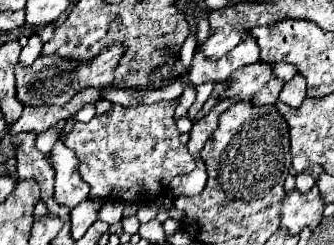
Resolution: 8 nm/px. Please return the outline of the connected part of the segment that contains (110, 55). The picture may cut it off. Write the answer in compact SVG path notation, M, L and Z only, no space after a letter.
M115 42L107 46L103 52L99 52L91 60L69 60L55 56L41 56L31 66L17 66L17 100L23 106L45 106L45 104L67 104L75 94L79 94L85 88L107 88L115 82L115 68L119 60L125 54L125 46L121 42Z

